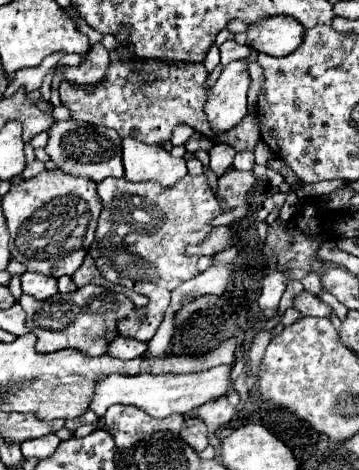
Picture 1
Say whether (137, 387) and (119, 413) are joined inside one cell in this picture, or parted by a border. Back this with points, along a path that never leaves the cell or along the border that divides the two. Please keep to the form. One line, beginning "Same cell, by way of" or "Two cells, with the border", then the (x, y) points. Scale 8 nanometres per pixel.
Two cells, with the border (103, 417), (109, 406), (118, 403), (136, 406), (147, 412), (147, 414), (160, 419), (167, 418), (167, 416), (172, 416), (173, 414), (187, 416)

